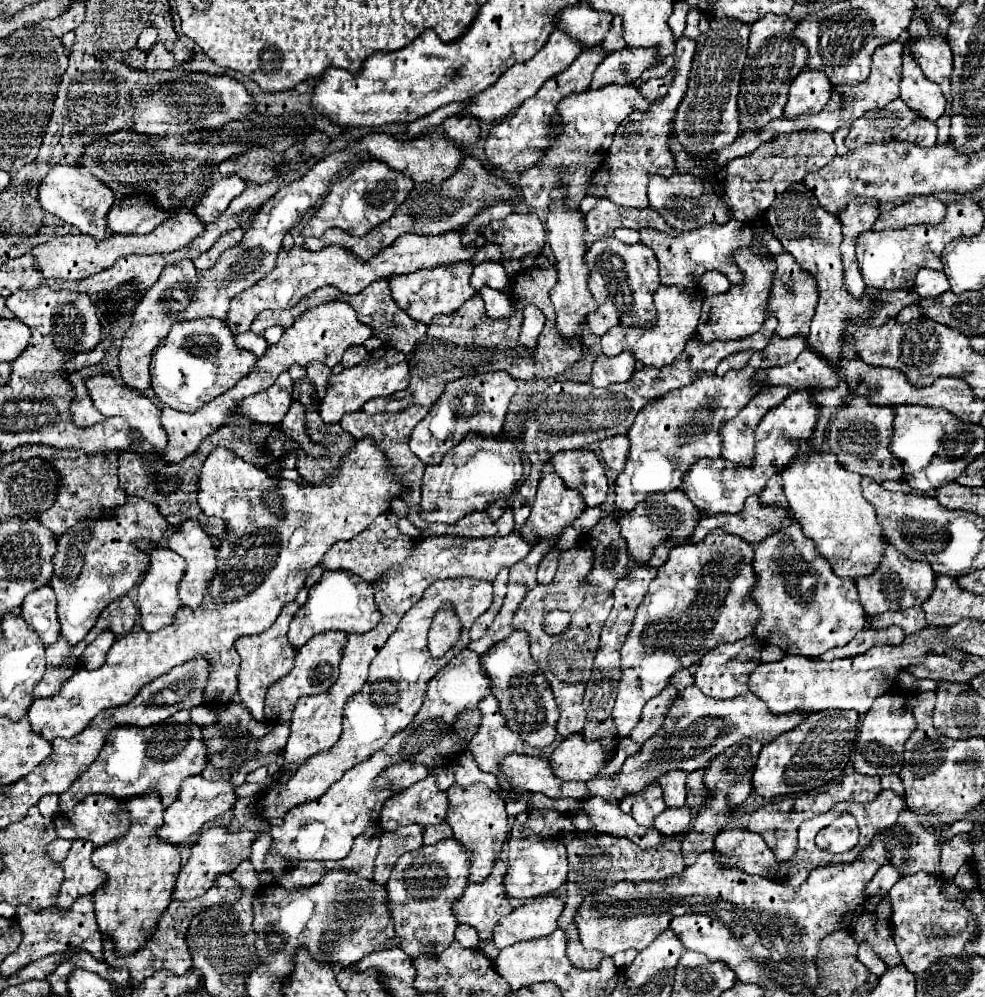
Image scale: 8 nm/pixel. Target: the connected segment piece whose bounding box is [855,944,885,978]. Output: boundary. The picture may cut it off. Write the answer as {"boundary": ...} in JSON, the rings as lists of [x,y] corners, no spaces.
{"boundary":[[[859,944],[859,950],[857,950],[855,958],[857,958],[875,978],[879,978],[879,976],[885,972],[883,962],[875,956],[875,952],[871,952],[871,948],[867,948],[867,944]]]}

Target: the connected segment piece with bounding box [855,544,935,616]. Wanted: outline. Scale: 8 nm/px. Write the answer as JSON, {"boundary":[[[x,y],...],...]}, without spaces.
{"boundary":[[[887,544],[885,560],[879,566],[879,572],[875,576],[869,576],[867,580],[857,580],[859,600],[865,608],[867,616],[879,616],[887,610],[905,610],[913,606],[921,606],[935,588],[935,572],[931,570],[931,564],[927,562],[913,562],[905,556],[899,556],[891,544]]]}

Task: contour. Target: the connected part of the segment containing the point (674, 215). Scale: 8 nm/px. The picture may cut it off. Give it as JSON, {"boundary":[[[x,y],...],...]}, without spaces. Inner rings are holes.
{"boundary":[[[673,174],[671,178],[653,176],[649,180],[649,204],[653,210],[657,210],[667,220],[667,224],[671,224],[679,232],[695,230],[695,228],[701,228],[711,222],[725,224],[733,216],[731,206],[727,212],[727,206],[715,194],[705,192],[703,180],[693,174]],[[727,214],[729,214],[729,218],[727,218]]]}

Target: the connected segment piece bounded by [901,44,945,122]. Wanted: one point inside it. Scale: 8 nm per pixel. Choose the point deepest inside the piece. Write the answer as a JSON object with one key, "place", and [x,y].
{"place":[921,95]}

